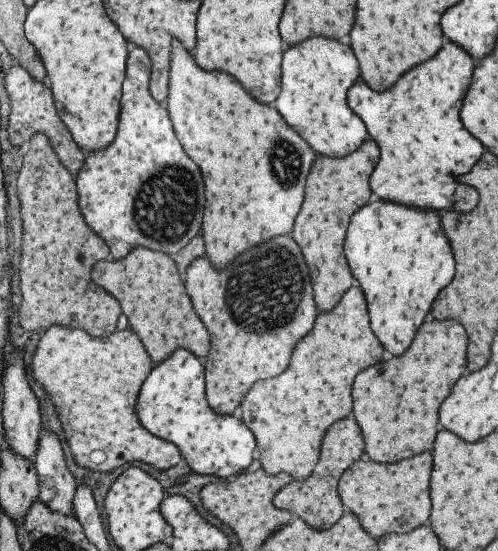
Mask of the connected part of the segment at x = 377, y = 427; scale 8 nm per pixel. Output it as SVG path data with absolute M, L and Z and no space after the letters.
M424 322L410 348L388 362L378 362L366 370L362 370L352 384L352 414L364 438L364 452L372 462L398 462L410 456L416 456L424 450L432 448L436 436L436 412L440 402L448 396L465 368L467 334L458 322Z

